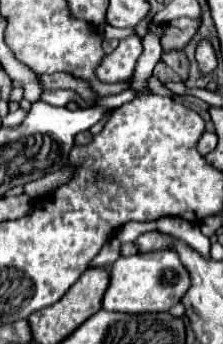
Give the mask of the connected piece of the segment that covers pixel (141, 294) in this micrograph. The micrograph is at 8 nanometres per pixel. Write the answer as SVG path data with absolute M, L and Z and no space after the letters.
M150 251L132 257L118 257L110 267L110 285L104 293L102 307L120 313L162 313L168 311L188 291L190 277L174 251Z

